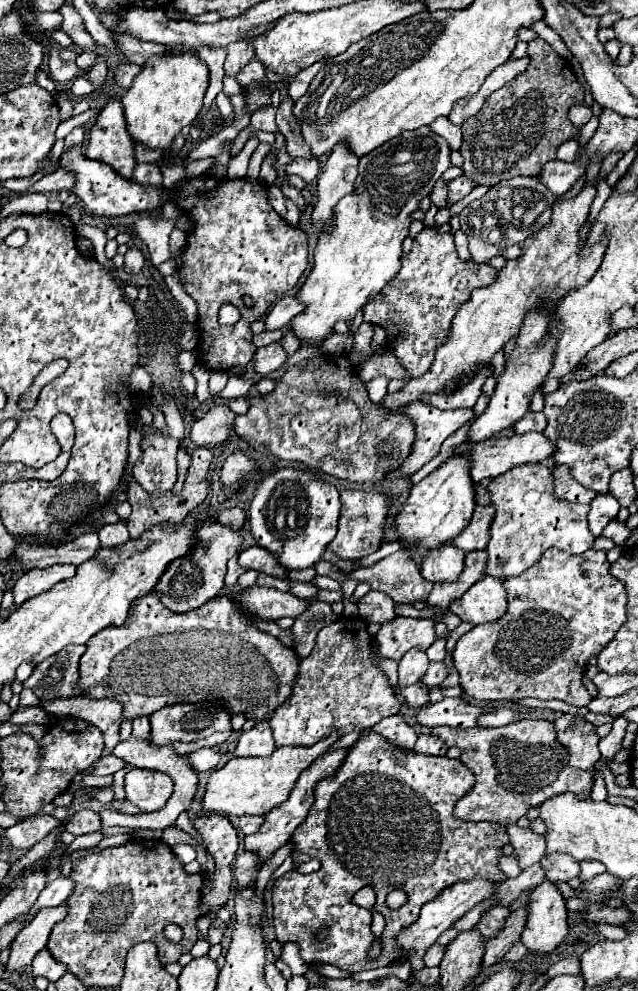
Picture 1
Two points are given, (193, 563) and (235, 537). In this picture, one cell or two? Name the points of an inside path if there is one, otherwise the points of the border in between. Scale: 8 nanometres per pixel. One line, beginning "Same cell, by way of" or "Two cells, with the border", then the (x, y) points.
Same cell, by way of (216, 556)

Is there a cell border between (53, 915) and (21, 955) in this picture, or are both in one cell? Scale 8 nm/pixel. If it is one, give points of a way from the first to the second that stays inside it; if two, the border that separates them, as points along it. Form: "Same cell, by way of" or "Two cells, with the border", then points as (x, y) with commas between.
Same cell, by way of (32, 932)

